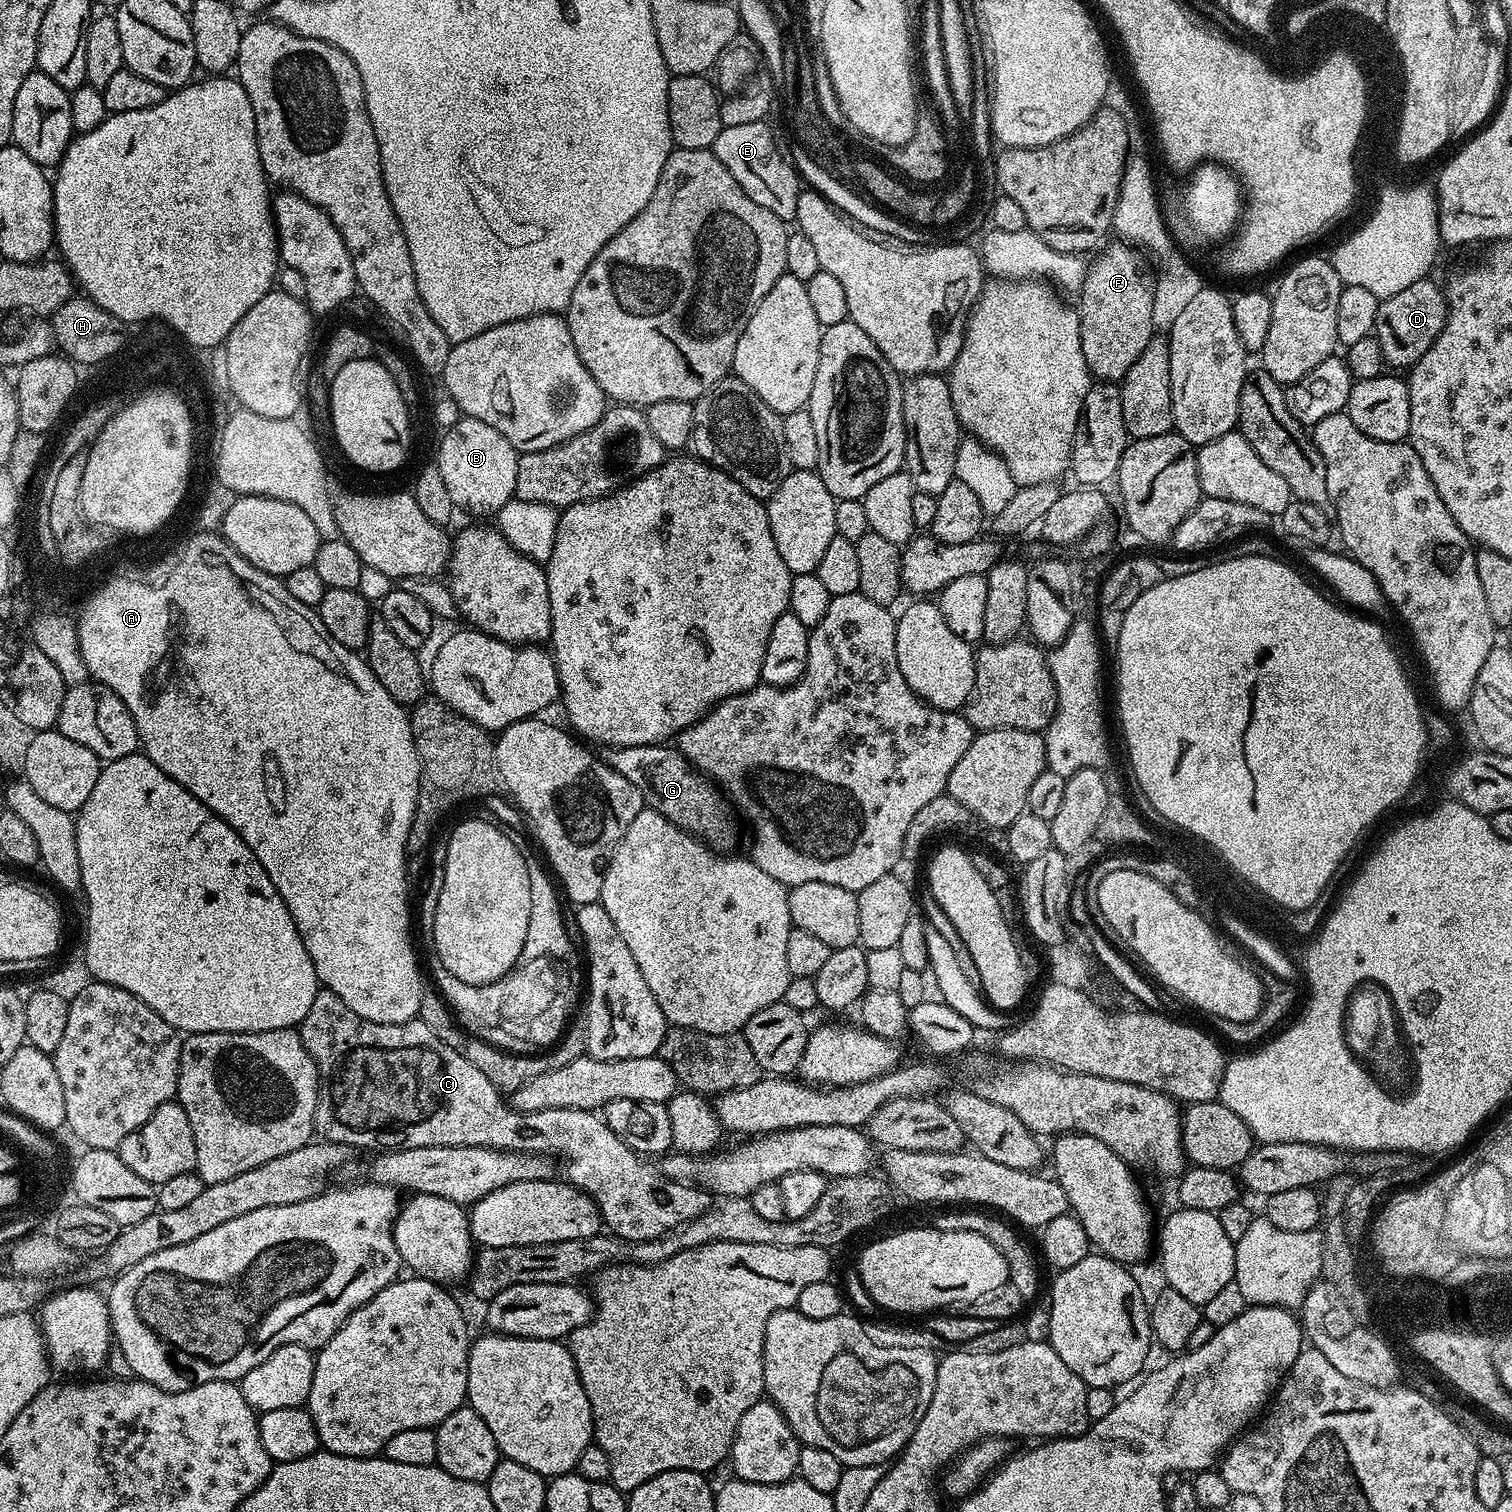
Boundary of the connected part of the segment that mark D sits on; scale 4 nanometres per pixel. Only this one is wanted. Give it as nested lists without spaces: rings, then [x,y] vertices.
[[[1432,278],[1414,282],[1414,286],[1406,286],[1406,290],[1380,301],[1374,335],[1384,351],[1385,365],[1392,370],[1411,369],[1422,358],[1422,354],[1434,346],[1442,334],[1447,317],[1448,298],[1445,289],[1441,285],[1439,288]]]

